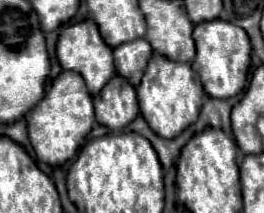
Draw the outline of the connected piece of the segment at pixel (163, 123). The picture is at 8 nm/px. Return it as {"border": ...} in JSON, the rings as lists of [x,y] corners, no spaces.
{"border":[[[154,53],[150,57],[146,73],[140,85],[136,87],[136,93],[138,93],[142,117],[148,121],[148,125],[156,135],[166,139],[176,137],[180,131],[184,131],[188,125],[192,125],[198,119],[202,97],[204,97],[200,79],[196,71],[190,67],[190,63],[176,63],[160,53]]]}

